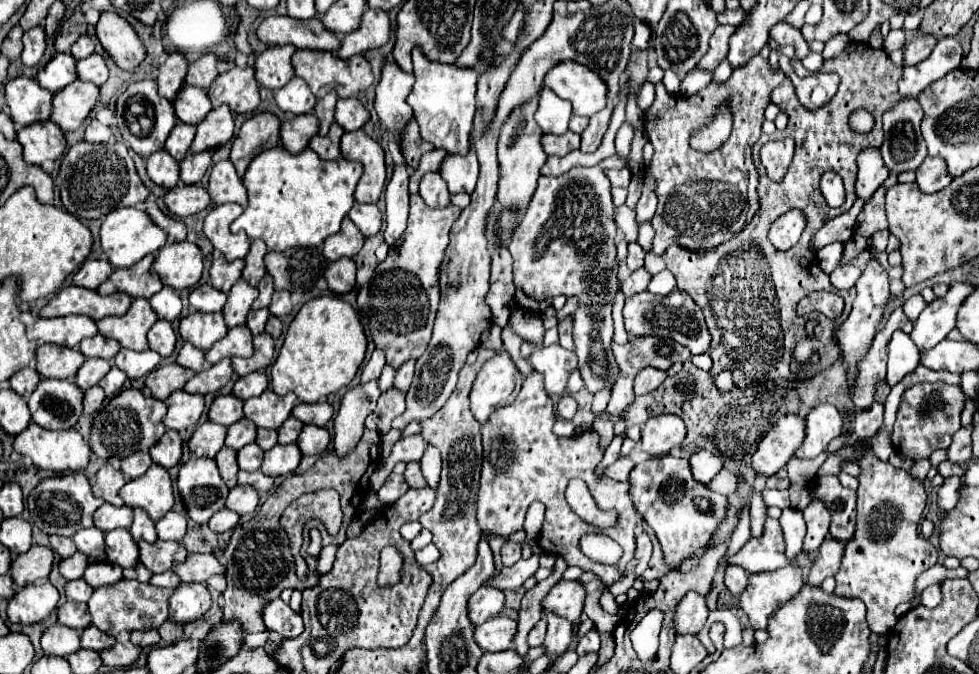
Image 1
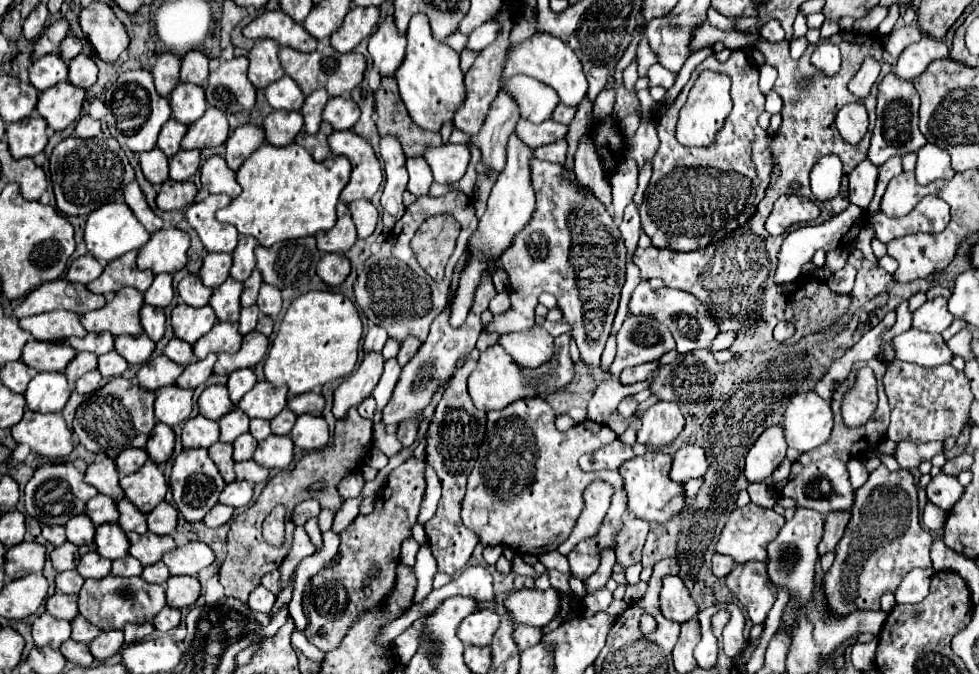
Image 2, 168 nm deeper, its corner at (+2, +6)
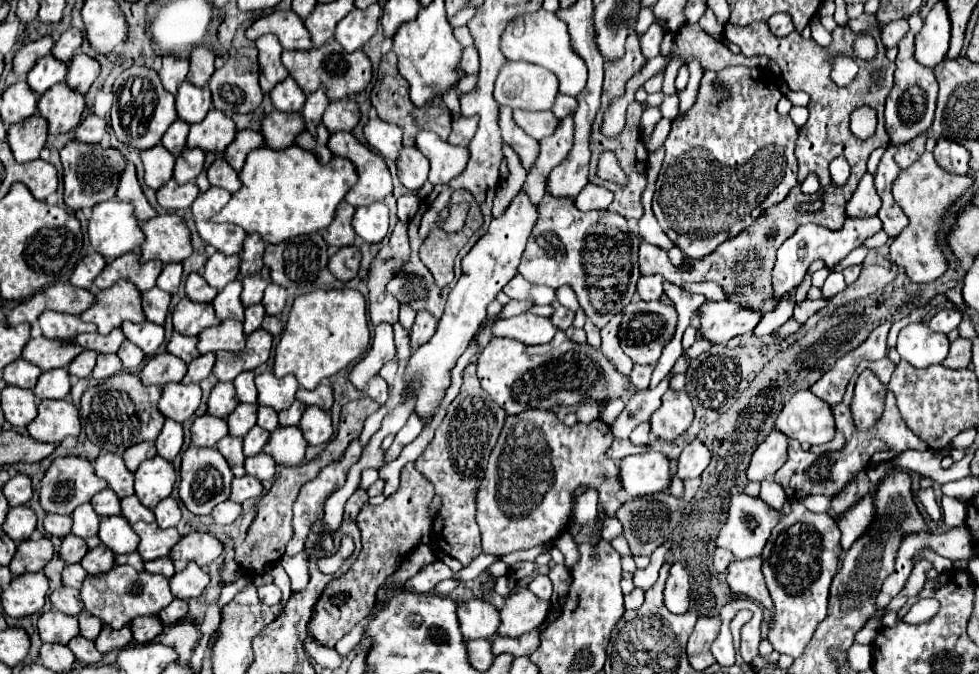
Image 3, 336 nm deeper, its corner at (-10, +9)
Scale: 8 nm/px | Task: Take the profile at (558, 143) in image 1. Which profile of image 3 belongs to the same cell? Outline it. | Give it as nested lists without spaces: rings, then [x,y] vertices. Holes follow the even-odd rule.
[[[517,109],[517,111],[513,111],[513,119],[515,119],[515,123],[527,135],[531,135],[537,141],[553,135],[555,129],[557,129],[557,125],[559,125],[559,119],[551,111],[533,113],[533,111],[521,111],[521,109]]]

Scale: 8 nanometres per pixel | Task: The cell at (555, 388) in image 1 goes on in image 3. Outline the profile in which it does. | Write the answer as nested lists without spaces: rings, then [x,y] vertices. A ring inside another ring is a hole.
[[[533,313],[509,317],[493,325],[495,337],[509,337],[525,345],[545,345],[553,339],[555,333],[557,333],[557,327],[551,323],[549,317],[539,317]]]

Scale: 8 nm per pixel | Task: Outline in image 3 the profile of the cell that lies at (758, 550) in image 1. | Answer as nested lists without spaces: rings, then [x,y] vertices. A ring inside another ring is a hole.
[[[747,493],[733,495],[727,523],[723,525],[716,545],[721,548],[733,551],[735,559],[749,559],[749,557],[761,557],[763,547],[777,523],[781,521],[781,513],[771,509],[767,503],[763,503],[759,497],[749,497]]]

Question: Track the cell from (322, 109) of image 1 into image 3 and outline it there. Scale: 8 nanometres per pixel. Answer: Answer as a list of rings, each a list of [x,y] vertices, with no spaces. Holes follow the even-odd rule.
[[[317,91],[317,93],[311,93],[309,97],[307,97],[307,103],[305,103],[305,107],[303,107],[303,117],[305,117],[305,123],[307,123],[307,131],[311,133],[311,135],[315,135],[317,131],[317,125],[321,123],[321,117],[323,117],[323,113],[325,113],[325,109],[327,109],[327,105],[329,105],[329,97],[325,95],[325,91]]]

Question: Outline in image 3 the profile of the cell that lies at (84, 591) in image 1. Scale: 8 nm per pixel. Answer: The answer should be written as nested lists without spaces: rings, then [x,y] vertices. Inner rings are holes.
[[[79,563],[77,565],[67,565],[63,569],[63,585],[67,585],[67,587],[81,589],[81,583],[83,583],[85,577],[87,577],[87,571]]]

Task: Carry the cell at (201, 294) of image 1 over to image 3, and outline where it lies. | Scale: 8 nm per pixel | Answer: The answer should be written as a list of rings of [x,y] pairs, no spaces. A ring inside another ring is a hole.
[[[191,273],[187,277],[185,291],[187,291],[187,297],[195,303],[211,303],[215,299],[215,295],[219,293],[215,287],[205,283],[205,279],[199,273]]]

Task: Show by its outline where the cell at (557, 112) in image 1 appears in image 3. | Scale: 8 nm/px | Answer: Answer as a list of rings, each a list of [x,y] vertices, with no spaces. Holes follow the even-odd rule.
[[[507,61],[495,83],[499,105],[527,111],[549,111],[557,99],[559,81],[551,71],[533,63]]]

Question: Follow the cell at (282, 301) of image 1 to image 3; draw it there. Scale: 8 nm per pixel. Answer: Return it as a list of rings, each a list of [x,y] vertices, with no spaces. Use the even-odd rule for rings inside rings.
[[[271,283],[265,289],[265,297],[263,297],[261,303],[265,305],[265,309],[267,309],[269,315],[279,315],[285,309],[285,303],[287,303],[287,291],[281,289],[281,285]]]

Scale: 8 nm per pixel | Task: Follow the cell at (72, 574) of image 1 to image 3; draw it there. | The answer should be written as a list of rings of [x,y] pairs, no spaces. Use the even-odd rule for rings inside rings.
[[[69,533],[69,535],[63,539],[63,543],[61,543],[59,555],[61,555],[61,559],[63,559],[65,563],[79,563],[79,561],[85,557],[87,551],[89,551],[89,549],[87,549],[87,543],[85,543],[81,537]]]

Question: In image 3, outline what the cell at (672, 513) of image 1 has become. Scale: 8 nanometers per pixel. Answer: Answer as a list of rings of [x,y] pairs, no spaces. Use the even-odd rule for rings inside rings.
[[[645,451],[621,461],[623,489],[631,497],[665,493],[671,485],[669,459],[659,451]]]

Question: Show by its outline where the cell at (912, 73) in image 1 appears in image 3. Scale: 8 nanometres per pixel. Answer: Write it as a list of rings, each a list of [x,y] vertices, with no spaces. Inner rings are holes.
[[[943,1],[935,3],[929,11],[923,29],[915,37],[915,59],[925,67],[935,67],[941,63],[949,49],[949,15]]]

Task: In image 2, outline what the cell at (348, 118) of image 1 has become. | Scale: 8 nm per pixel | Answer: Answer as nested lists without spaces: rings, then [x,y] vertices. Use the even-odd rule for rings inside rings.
[[[347,96],[329,98],[323,108],[323,120],[329,122],[333,130],[351,130],[359,120],[359,106]]]

